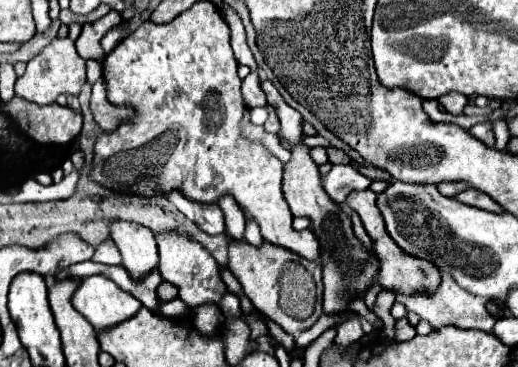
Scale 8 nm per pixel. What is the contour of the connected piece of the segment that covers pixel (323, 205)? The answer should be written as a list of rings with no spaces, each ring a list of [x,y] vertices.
[[[270,80],[262,82],[262,90],[268,98],[268,104],[276,110],[278,118],[280,118],[280,136],[292,146],[292,158],[290,162],[284,166],[284,180],[282,180],[282,190],[284,190],[284,198],[290,204],[290,210],[294,216],[308,216],[312,220],[312,230],[316,232],[320,246],[322,246],[322,268],[324,268],[324,312],[334,314],[334,312],[346,312],[348,302],[352,300],[352,296],[364,296],[364,290],[376,282],[378,276],[378,260],[374,256],[374,252],[364,250],[362,244],[358,242],[358,238],[352,232],[352,222],[350,216],[346,212],[342,212],[332,198],[326,194],[326,190],[322,190],[322,180],[320,180],[320,172],[318,172],[318,164],[312,160],[310,156],[310,148],[306,144],[302,144],[304,132],[302,132],[302,116],[300,112],[296,112],[294,108],[290,108],[280,92],[274,88],[274,84]]]

